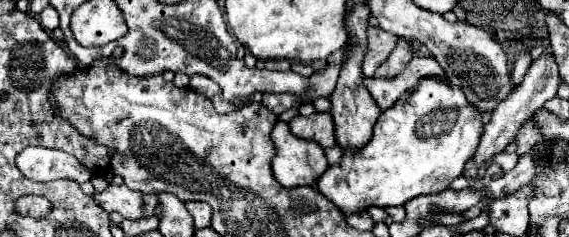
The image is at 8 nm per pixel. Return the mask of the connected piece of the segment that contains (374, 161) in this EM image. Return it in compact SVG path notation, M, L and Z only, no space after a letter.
M427 76L413 92L381 112L369 144L357 152L343 152L341 162L329 166L315 188L343 214L369 206L403 206L415 196L443 192L473 158L483 126L481 112L469 104L459 86Z

